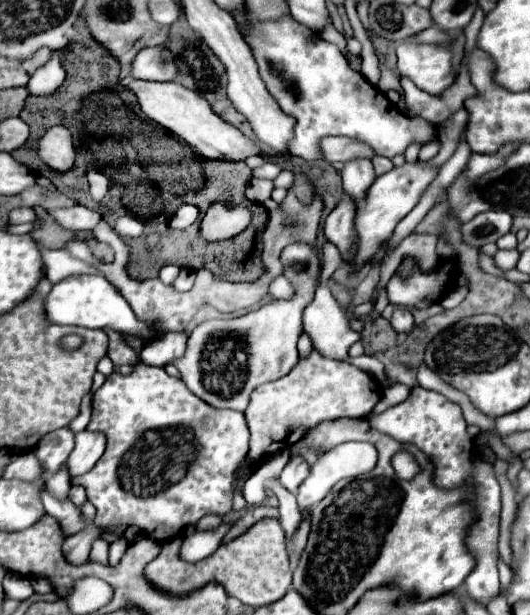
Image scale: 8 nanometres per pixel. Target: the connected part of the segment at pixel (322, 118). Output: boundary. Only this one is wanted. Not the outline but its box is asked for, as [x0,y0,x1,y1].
[243,17,437,161]

